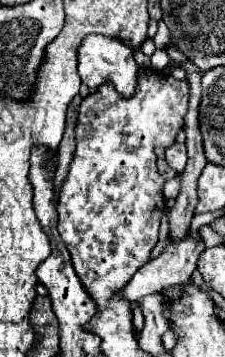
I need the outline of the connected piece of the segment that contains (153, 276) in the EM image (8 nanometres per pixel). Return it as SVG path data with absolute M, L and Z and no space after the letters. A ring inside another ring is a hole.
M189 235L185 241L181 241L181 243L175 243L175 245L169 243L161 257L157 257L157 259L145 263L145 265L133 275L133 279L125 285L125 289L119 291L119 297L127 299L131 305L135 305L137 301L141 301L141 297L147 297L149 293L159 293L159 291L163 291L165 287L189 283L189 281L191 281L191 273L195 271L197 259L199 259L199 255L203 253L203 249L205 249L203 241L201 241L201 239L197 241L197 239L193 239L191 235Z

